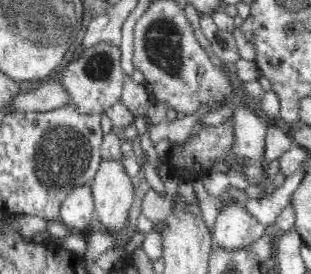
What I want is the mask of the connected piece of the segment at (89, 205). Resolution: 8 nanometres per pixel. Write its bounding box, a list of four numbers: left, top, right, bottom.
[60,185,95,232]

